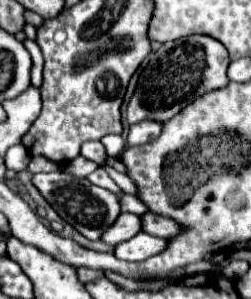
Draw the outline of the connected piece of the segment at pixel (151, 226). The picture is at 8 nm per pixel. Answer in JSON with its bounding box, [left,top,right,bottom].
[141,212,179,238]

